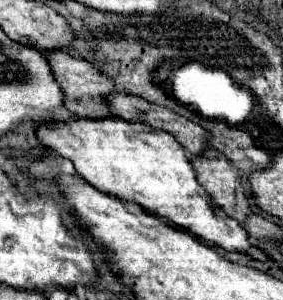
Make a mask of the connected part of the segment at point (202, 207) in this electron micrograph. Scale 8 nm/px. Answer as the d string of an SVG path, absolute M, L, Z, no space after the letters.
M119 117L107 121L71 119L57 127L39 127L37 137L43 145L73 161L75 171L95 189L121 201L141 205L145 211L165 217L195 237L223 247L225 251L247 253L247 231L221 207L213 203L209 193L199 185L191 159L181 143L167 131L155 131L147 125L129 123Z

